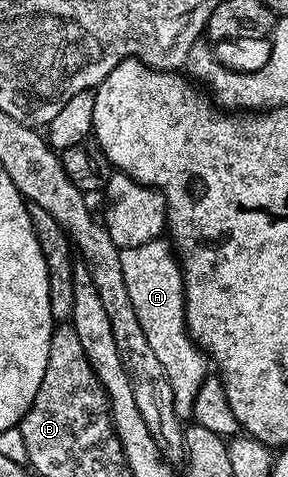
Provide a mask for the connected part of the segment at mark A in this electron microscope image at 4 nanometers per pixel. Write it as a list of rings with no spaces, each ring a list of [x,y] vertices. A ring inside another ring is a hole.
[[[158,238],[151,242],[143,242],[143,246],[122,248],[119,263],[123,265],[123,278],[127,282],[127,294],[131,297],[131,306],[135,306],[135,315],[139,317],[139,326],[143,326],[151,351],[159,358],[163,370],[167,370],[167,378],[171,378],[171,394],[175,394],[175,414],[182,418],[193,415],[195,397],[199,394],[199,386],[203,386],[205,377],[210,375],[211,364],[206,353],[197,347],[189,328],[185,325],[185,279],[181,273],[180,259],[170,241]]]

